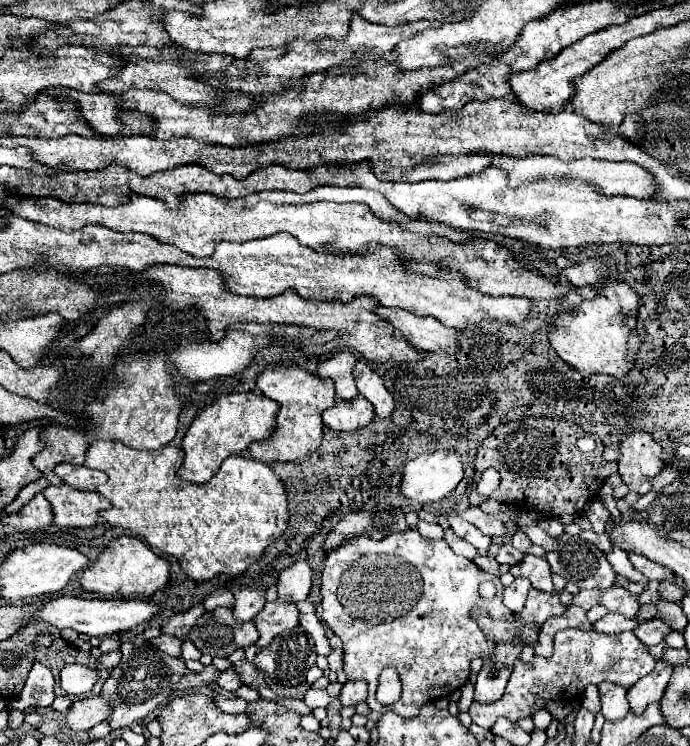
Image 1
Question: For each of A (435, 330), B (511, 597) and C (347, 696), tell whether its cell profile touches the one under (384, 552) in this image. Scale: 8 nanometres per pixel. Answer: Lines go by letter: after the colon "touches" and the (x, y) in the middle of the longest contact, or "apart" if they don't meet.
A: apart
B: touches (503, 602)
C: touches (364, 682)

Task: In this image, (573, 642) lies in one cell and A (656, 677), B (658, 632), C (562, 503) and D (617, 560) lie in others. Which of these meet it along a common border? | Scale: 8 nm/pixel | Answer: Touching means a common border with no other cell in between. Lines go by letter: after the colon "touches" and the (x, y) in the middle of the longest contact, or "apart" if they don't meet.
A: touches (644, 675)
B: touches (639, 639)
C: apart
D: apart

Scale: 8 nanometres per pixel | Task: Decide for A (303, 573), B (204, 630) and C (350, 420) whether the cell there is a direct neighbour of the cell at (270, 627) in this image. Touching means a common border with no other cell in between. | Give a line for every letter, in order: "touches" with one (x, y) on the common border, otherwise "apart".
A: touches (286, 601)
B: touches (256, 630)
C: apart

